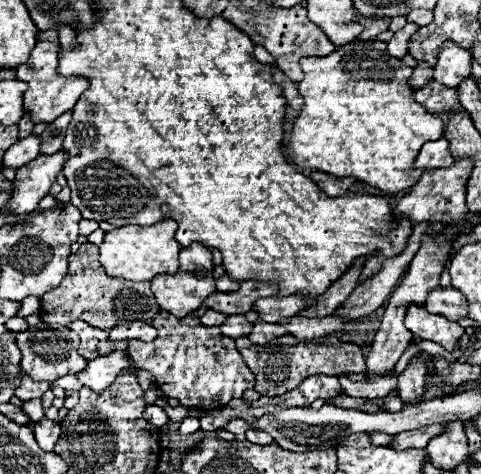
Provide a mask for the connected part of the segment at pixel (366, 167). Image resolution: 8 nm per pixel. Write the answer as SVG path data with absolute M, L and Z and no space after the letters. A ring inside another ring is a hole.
M356 40L324 58L302 58L300 66L304 80L298 90L306 104L288 144L294 164L336 178L352 176L382 192L412 188L422 174L412 166L416 154L428 140L444 134L442 118L430 114L412 96L414 88L408 84L412 68L392 58L386 42L380 40Z

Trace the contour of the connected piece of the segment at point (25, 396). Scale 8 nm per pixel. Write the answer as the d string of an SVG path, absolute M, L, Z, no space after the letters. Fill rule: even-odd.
M22 374L22 384L18 386L16 396L22 402L26 402L26 400L32 400L32 398L40 398L48 388L50 388L48 382L34 382L32 378L28 378L26 374Z

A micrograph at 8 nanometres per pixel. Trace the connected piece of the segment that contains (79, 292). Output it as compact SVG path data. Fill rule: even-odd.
M90 242L82 244L76 254L70 254L70 270L60 288L44 294L40 304L40 318L48 324L70 324L74 320L84 320L102 330L112 330L120 322L128 320L152 322L158 312L160 306L150 290L150 282L110 278L98 262L98 246Z

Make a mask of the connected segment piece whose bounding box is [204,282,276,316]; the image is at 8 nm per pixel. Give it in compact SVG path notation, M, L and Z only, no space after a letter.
M242 282L236 292L214 292L204 300L204 308L222 312L222 314L244 314L252 308L258 298L274 296L276 288L264 282Z

